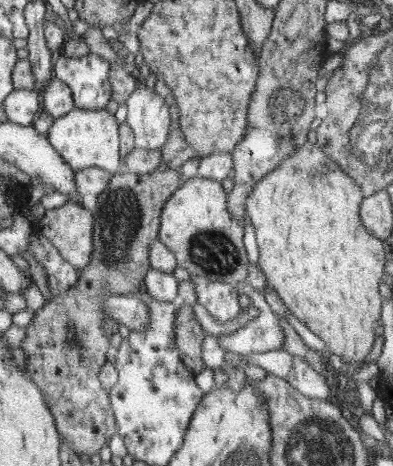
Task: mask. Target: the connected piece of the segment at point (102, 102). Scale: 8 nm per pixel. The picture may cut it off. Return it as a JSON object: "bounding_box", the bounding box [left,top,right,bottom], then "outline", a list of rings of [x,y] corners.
{"bounding_box":[54,54,112,110],"outline":[[[61,54],[54,60],[54,76],[59,78],[71,91],[74,106],[83,110],[105,110],[112,98],[110,78],[111,64],[97,54],[87,54],[80,58],[68,58]]]}

